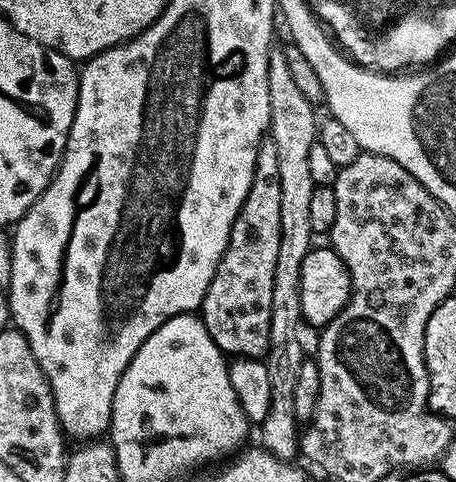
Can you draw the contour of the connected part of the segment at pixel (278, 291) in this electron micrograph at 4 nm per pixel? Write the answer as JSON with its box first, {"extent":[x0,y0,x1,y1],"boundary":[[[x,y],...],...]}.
{"extent":[258,50,317,461],"boundary":[[[275,50],[269,55],[269,139],[277,146],[277,163],[281,174],[281,246],[277,246],[277,266],[273,274],[273,302],[271,303],[271,347],[265,353],[265,363],[269,370],[269,414],[265,414],[265,422],[258,425],[258,443],[264,452],[271,452],[279,460],[294,461],[300,455],[299,437],[301,421],[295,417],[293,410],[293,393],[297,387],[297,374],[305,359],[303,353],[303,328],[305,321],[301,310],[300,276],[301,262],[310,254],[313,247],[313,233],[309,226],[309,210],[311,196],[317,187],[313,182],[313,174],[309,171],[309,146],[317,143],[315,136],[316,105],[301,94],[297,82],[293,82],[289,66],[285,63],[285,51]]]}

